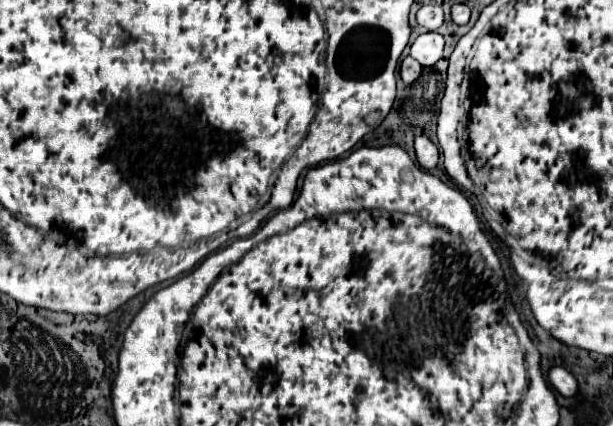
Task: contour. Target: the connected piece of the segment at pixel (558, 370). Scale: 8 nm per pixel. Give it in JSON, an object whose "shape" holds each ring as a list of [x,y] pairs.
{"shape":[[[551,367],[549,369],[549,381],[565,397],[571,397],[571,395],[577,393],[575,377],[567,369],[563,369],[563,367]]]}

